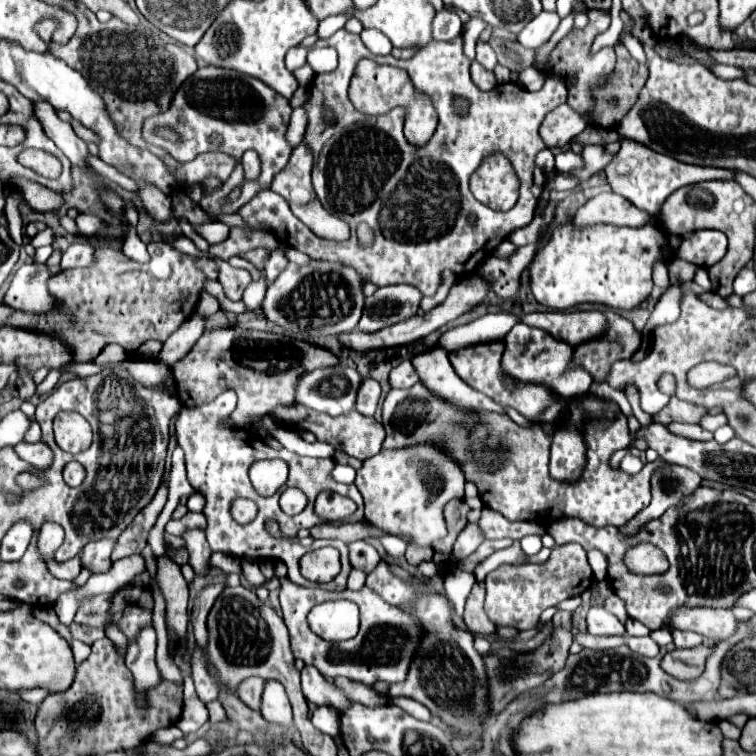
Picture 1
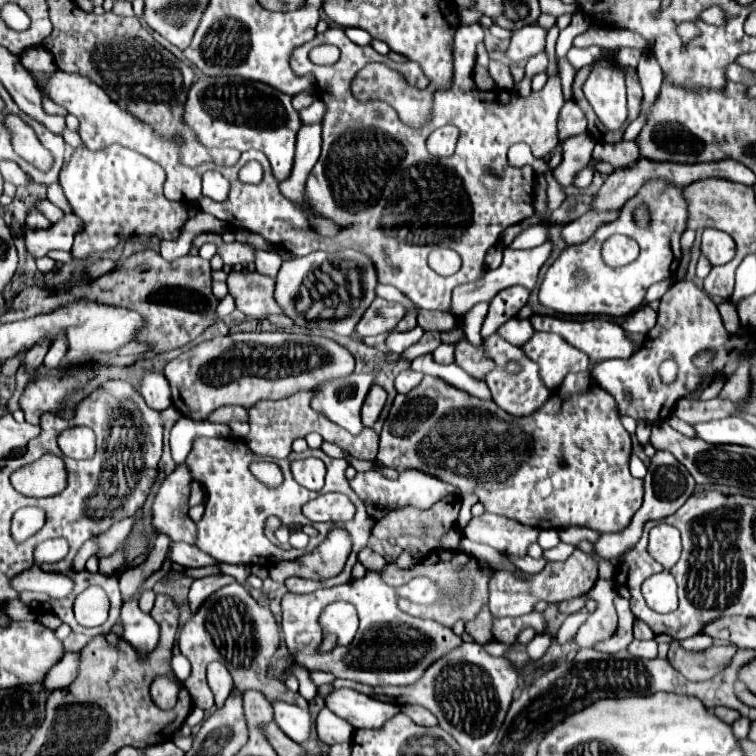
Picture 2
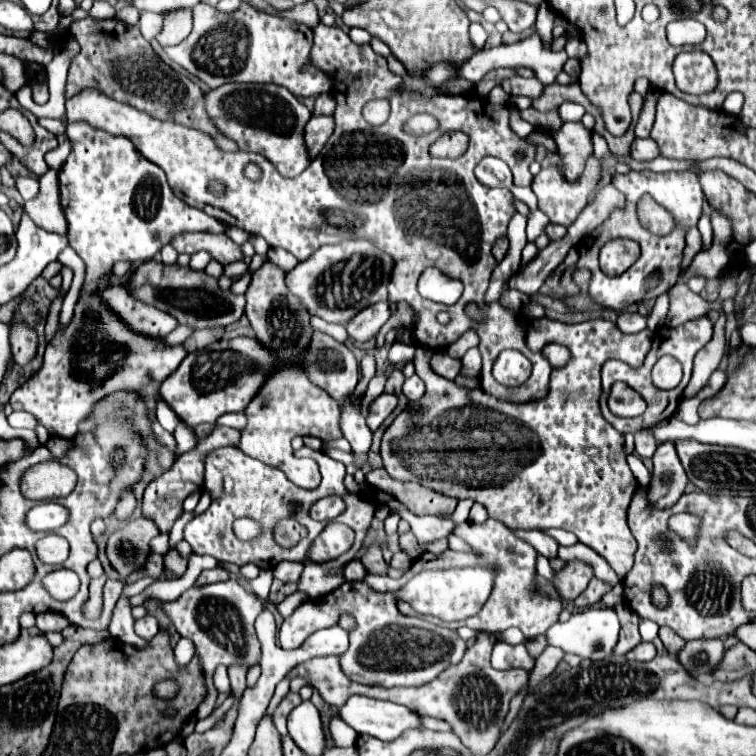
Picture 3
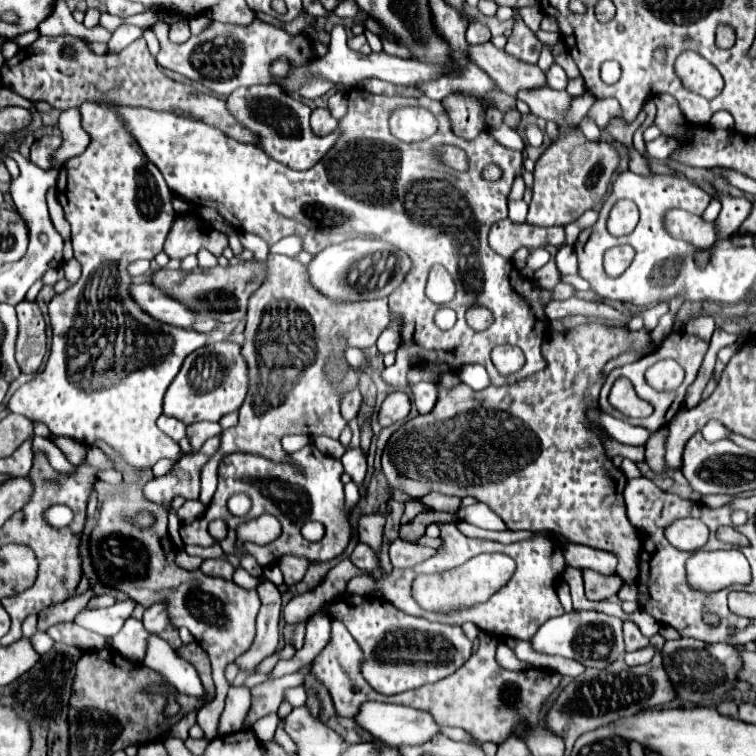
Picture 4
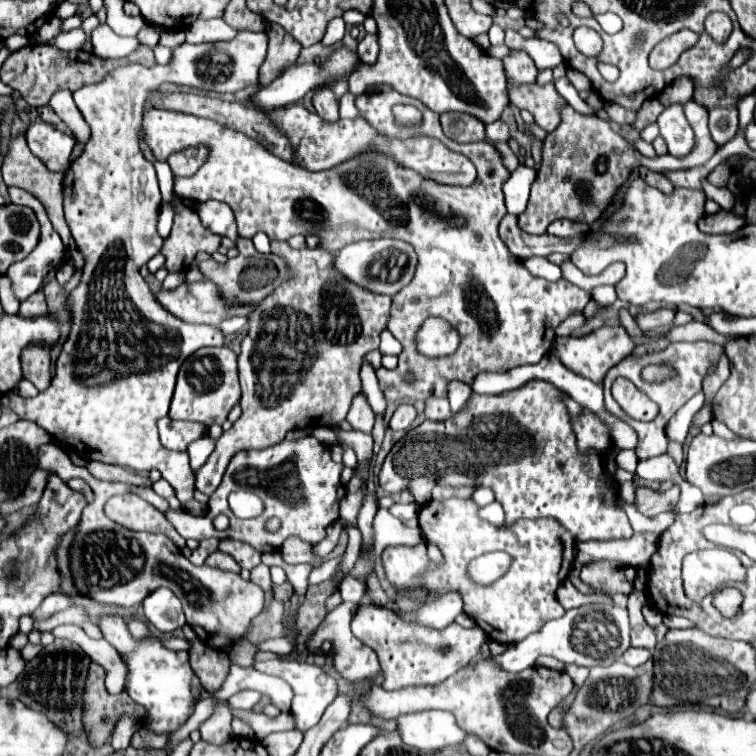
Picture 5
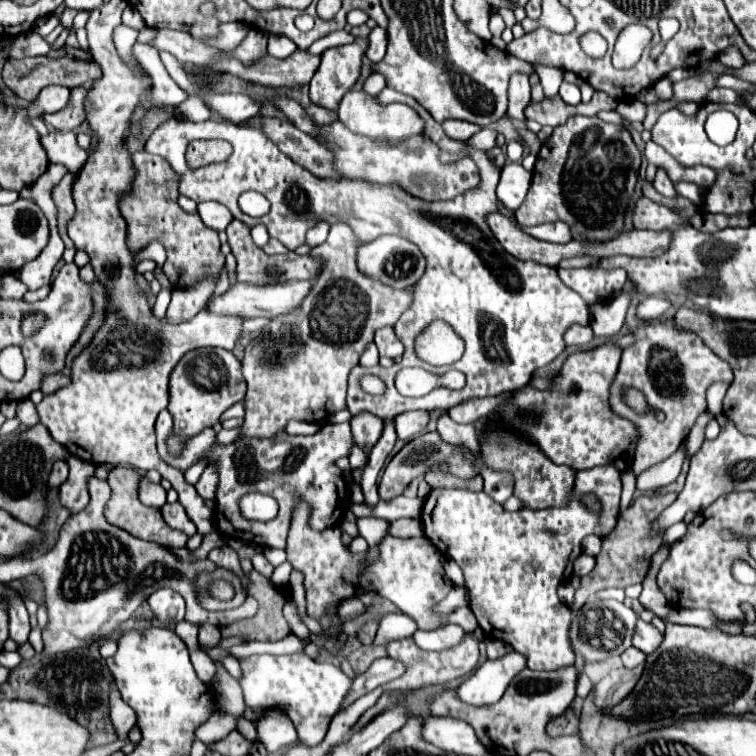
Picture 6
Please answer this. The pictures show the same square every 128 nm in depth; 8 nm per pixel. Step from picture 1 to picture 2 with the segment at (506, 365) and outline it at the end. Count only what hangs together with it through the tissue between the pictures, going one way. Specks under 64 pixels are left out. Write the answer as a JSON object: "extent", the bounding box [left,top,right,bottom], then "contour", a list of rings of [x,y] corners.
{"extent":[522,332,588,391],"contour":[[[534,332],[522,350],[532,362],[538,364],[540,378],[551,391],[562,384],[566,374],[588,370],[588,356],[550,332]]]}

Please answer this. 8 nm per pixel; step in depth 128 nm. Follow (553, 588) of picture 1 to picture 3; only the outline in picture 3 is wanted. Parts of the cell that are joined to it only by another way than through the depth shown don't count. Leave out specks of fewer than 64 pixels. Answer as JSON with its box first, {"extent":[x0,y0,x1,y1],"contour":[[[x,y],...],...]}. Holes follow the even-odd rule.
{"extent":[554,441,688,600],"contour":[[[674,441],[658,445],[654,453],[654,470],[646,490],[646,500],[654,508],[672,508],[688,486],[688,476],[678,460]],[[570,560],[562,570],[554,574],[554,588],[564,600],[578,598],[594,576],[592,566],[582,560]]]}

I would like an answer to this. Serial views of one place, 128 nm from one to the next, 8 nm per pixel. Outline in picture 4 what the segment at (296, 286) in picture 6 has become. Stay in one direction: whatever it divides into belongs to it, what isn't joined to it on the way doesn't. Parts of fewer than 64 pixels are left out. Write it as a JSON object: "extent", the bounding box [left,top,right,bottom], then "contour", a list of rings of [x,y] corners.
{"extent":[132,282,196,328],"contour":[[[132,282],[132,298],[136,300],[136,304],[140,304],[140,308],[144,308],[144,312],[148,312],[148,316],[160,320],[162,324],[172,324],[176,328],[190,328],[190,324],[196,318],[196,314],[188,312],[184,304],[168,298],[162,290],[158,290],[148,282],[140,284]]]}

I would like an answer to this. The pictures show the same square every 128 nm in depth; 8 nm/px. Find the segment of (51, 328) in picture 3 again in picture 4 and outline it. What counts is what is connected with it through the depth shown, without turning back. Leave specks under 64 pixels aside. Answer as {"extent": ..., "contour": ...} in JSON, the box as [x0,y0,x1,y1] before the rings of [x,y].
{"extent":[64,260,80,284],"contour":[[[78,260],[66,262],[66,264],[64,264],[64,272],[66,272],[66,280],[68,280],[70,284],[76,284],[76,280],[80,278],[80,264],[78,264]]]}

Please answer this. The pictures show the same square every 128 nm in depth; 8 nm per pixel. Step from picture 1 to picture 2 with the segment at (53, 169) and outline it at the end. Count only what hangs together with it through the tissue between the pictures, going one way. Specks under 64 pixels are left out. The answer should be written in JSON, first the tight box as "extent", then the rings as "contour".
{"extent":[6,116,54,170],"contour":[[[8,116],[6,122],[8,122],[8,128],[12,130],[12,144],[14,144],[16,154],[20,158],[24,158],[28,164],[36,166],[38,170],[52,168],[52,164],[54,164],[52,154],[40,144],[36,134],[30,132],[31,127],[26,122],[22,122],[18,116]]]}

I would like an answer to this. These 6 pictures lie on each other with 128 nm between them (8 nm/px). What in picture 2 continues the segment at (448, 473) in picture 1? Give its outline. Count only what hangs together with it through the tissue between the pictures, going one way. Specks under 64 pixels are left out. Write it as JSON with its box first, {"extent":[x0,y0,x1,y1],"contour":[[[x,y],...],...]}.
{"extent":[350,460,458,520],"contour":[[[378,460],[374,462],[376,468],[374,470],[368,470],[368,472],[358,472],[354,476],[354,480],[350,482],[350,486],[354,488],[354,492],[360,496],[360,500],[366,504],[366,510],[368,514],[374,518],[374,520],[380,520],[384,518],[388,512],[392,510],[398,510],[398,508],[404,508],[404,506],[414,506],[414,508],[420,508],[420,510],[428,510],[432,504],[436,504],[436,500],[442,500],[444,496],[448,494],[456,494],[458,488],[456,486],[450,486],[450,484],[444,484],[440,478],[436,476],[428,476],[426,472],[416,472],[416,470],[404,470],[398,474],[396,480],[388,480],[380,474],[380,468],[382,464],[378,464]]]}

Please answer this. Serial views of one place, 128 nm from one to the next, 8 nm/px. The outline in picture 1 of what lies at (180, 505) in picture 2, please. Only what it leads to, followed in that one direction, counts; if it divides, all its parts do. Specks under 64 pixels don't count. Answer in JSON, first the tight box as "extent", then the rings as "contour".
{"extent":[182,530,212,576],"contour":[[[190,530],[182,536],[186,540],[186,550],[188,550],[188,564],[194,568],[198,576],[206,576],[210,570],[210,556],[212,550],[208,548],[206,536],[202,530]]]}

